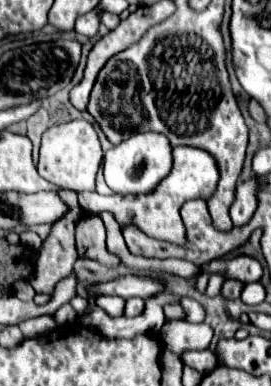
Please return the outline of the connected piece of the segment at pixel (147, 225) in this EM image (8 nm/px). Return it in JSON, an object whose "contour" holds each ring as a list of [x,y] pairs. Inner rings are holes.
{"contour":[[[177,146],[173,148],[175,164],[169,172],[167,178],[155,188],[155,192],[145,194],[143,198],[139,196],[139,216],[129,216],[131,224],[137,224],[147,236],[165,240],[165,242],[175,242],[183,244],[185,242],[185,228],[179,216],[179,208],[183,202],[191,198],[209,198],[215,192],[215,186],[219,182],[219,170],[217,162],[213,160],[211,154],[199,150],[199,148],[189,148],[189,146]]]}

